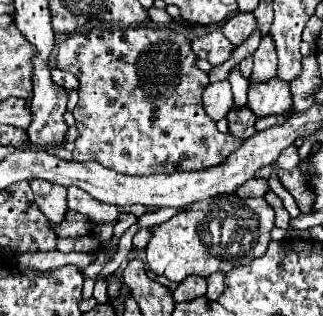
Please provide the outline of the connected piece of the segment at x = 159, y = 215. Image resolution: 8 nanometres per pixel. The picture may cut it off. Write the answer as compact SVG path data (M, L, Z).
M174 207L159 208L155 212L146 213L139 217L137 223L140 225L140 227L152 227L155 225L160 225L171 219L181 210L182 208L176 209Z

